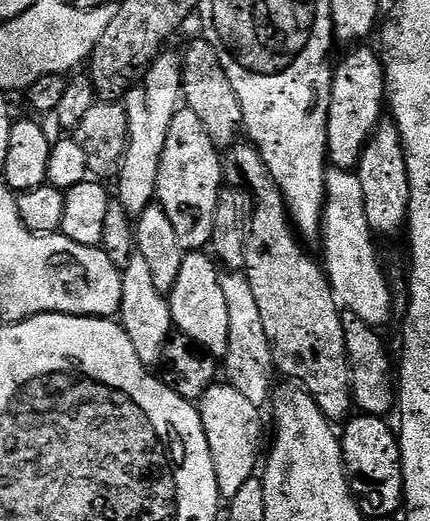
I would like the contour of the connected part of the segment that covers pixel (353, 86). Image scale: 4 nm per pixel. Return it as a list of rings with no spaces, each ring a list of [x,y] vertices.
[[[354,46],[342,61],[337,61],[332,82],[332,98],[328,106],[328,130],[326,131],[326,155],[336,168],[357,169],[362,151],[370,141],[370,135],[378,129],[384,116],[386,99],[386,71],[382,69],[382,57],[366,46]]]

